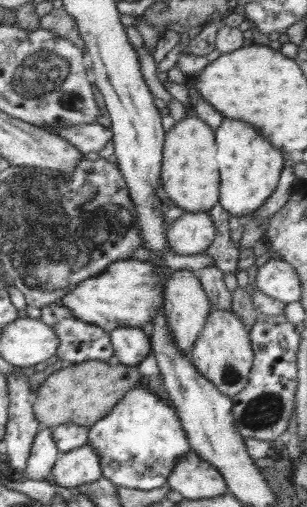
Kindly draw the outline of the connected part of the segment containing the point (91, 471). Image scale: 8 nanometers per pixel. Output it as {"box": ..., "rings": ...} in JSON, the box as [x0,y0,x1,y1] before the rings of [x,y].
{"box":[51,443,103,490],"rings":[[[86,443],[80,448],[60,453],[51,470],[51,476],[59,487],[71,490],[81,484],[96,482],[103,476],[101,470],[97,450]]]}

